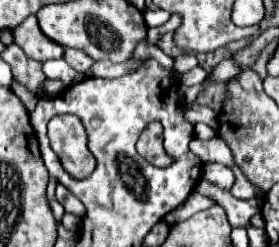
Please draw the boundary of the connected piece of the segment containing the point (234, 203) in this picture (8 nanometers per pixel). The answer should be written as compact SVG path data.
M201 181L201 183L199 183L199 193L213 197L221 207L225 207L227 217L229 217L229 223L231 223L233 227L243 227L243 229L251 227L249 219L251 219L251 215L255 215L255 213L259 211L259 207L261 207L261 201L257 201L257 199L241 201L241 199L233 197L231 193L223 191L223 189L217 189L215 185L211 185L211 183L207 183L207 181Z

